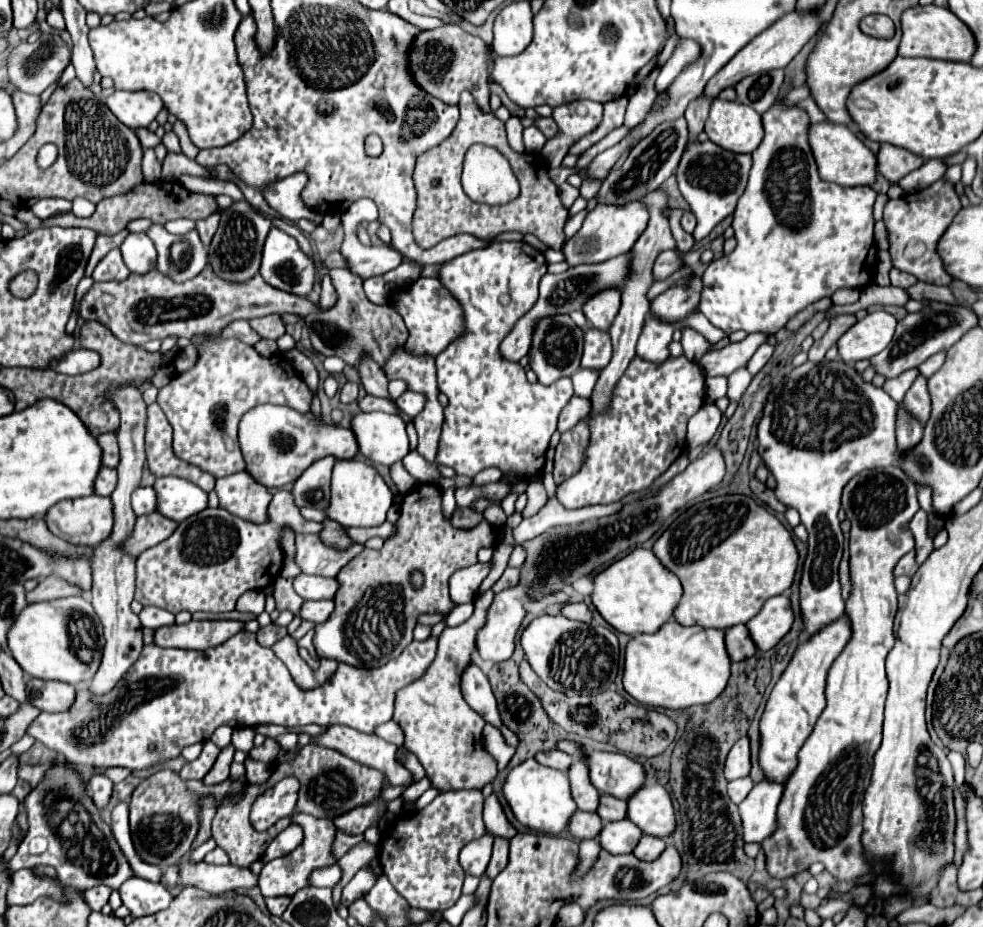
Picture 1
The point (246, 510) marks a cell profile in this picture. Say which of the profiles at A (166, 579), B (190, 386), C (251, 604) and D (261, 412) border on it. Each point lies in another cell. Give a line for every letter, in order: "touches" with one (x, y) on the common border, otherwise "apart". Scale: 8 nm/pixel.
A: touches (249, 519)
B: touches (230, 474)
C: apart
D: touches (258, 482)

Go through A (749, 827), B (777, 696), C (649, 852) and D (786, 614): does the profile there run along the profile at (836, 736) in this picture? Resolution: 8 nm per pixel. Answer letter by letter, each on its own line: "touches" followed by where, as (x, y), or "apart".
A: touches (777, 816)
B: touches (825, 697)
C: apart
D: apart

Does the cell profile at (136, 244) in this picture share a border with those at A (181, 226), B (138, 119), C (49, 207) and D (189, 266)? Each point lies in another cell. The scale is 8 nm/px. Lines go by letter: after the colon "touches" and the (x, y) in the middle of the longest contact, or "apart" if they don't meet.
A: apart
B: apart
C: apart
D: touches (154, 247)

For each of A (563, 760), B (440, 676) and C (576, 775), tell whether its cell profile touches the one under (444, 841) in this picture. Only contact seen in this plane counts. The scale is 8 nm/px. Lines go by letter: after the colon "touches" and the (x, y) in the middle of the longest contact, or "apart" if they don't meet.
A: apart
B: touches (460, 789)
C: apart

